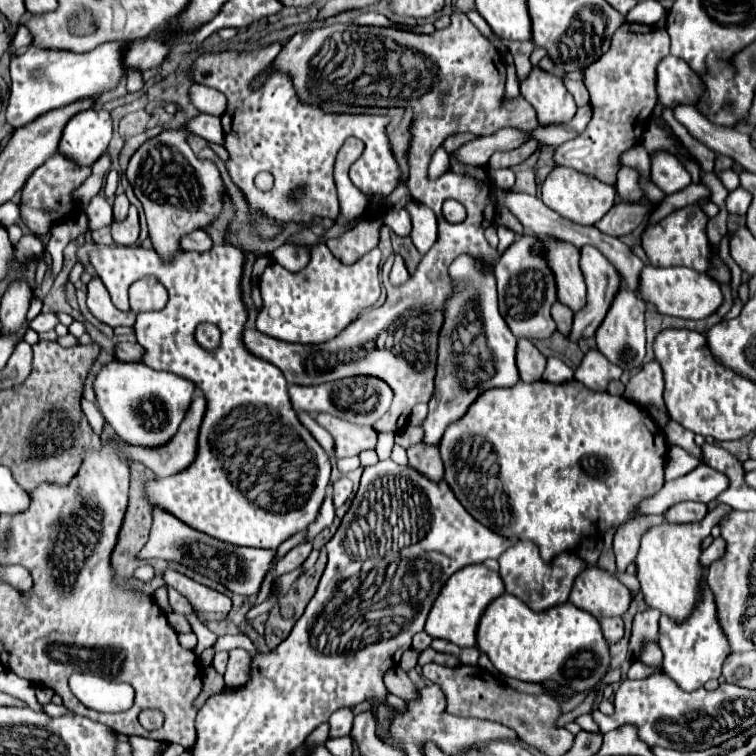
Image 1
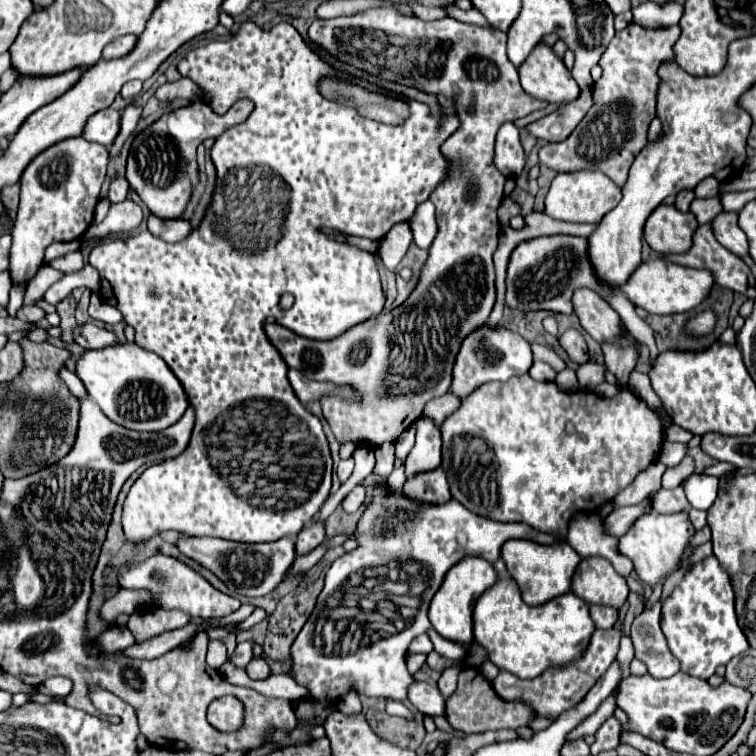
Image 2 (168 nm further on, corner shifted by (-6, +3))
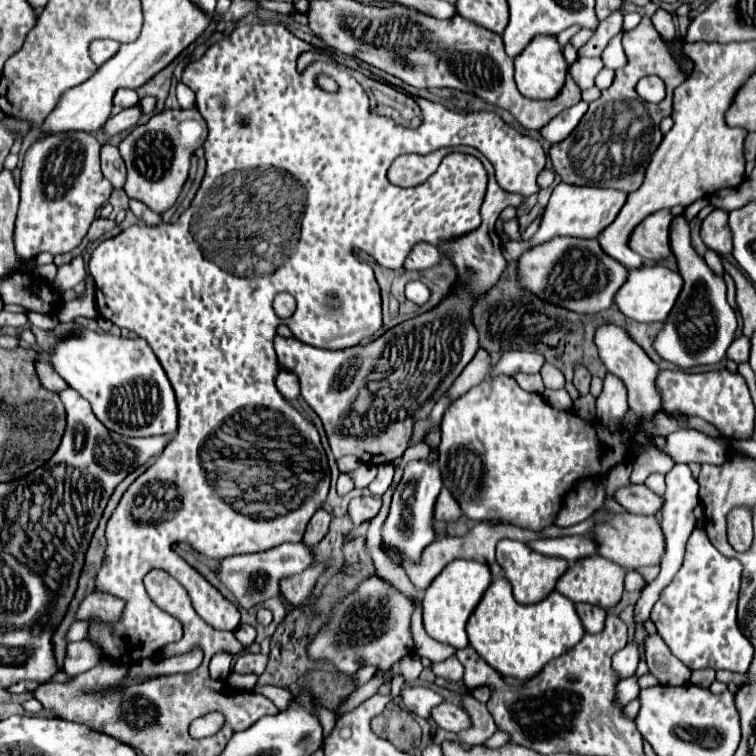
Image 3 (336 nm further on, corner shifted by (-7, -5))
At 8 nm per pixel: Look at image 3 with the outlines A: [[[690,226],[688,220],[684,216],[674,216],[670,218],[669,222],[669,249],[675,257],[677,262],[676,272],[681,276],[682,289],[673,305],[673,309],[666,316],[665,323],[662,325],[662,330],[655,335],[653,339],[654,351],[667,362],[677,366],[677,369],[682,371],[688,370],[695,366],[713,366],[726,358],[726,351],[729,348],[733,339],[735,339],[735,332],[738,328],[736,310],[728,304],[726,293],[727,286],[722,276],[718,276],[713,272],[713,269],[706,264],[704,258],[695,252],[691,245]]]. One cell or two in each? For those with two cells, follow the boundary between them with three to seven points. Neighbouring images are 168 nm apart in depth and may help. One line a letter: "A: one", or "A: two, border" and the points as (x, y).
A: one

